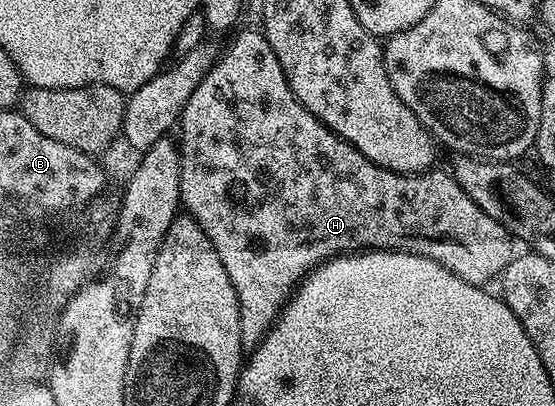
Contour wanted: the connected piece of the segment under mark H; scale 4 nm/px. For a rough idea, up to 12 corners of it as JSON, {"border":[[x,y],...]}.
{"border":[[236,32],[181,118],[180,202],[244,350],[312,269],[385,249],[480,287],[513,238],[394,173]]}

